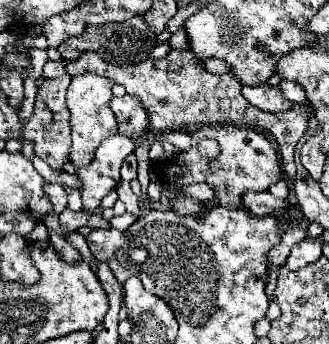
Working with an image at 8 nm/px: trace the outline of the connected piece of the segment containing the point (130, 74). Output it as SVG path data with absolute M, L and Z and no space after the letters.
M86 50L78 60L64 60L64 68L70 76L82 74L84 70L92 70L100 76L122 84L128 94L140 98L150 114L150 128L158 132L174 132L174 130L192 130L192 126L214 126L214 124L232 124L232 126L252 126L268 132L280 150L282 170L286 180L294 182L296 164L294 164L294 146L304 136L308 128L308 106L296 104L286 112L268 114L246 102L240 94L240 82L236 76L220 74L208 78L208 72L198 62L192 50L172 50L166 58L146 58L140 64L116 66L100 58L98 52Z

